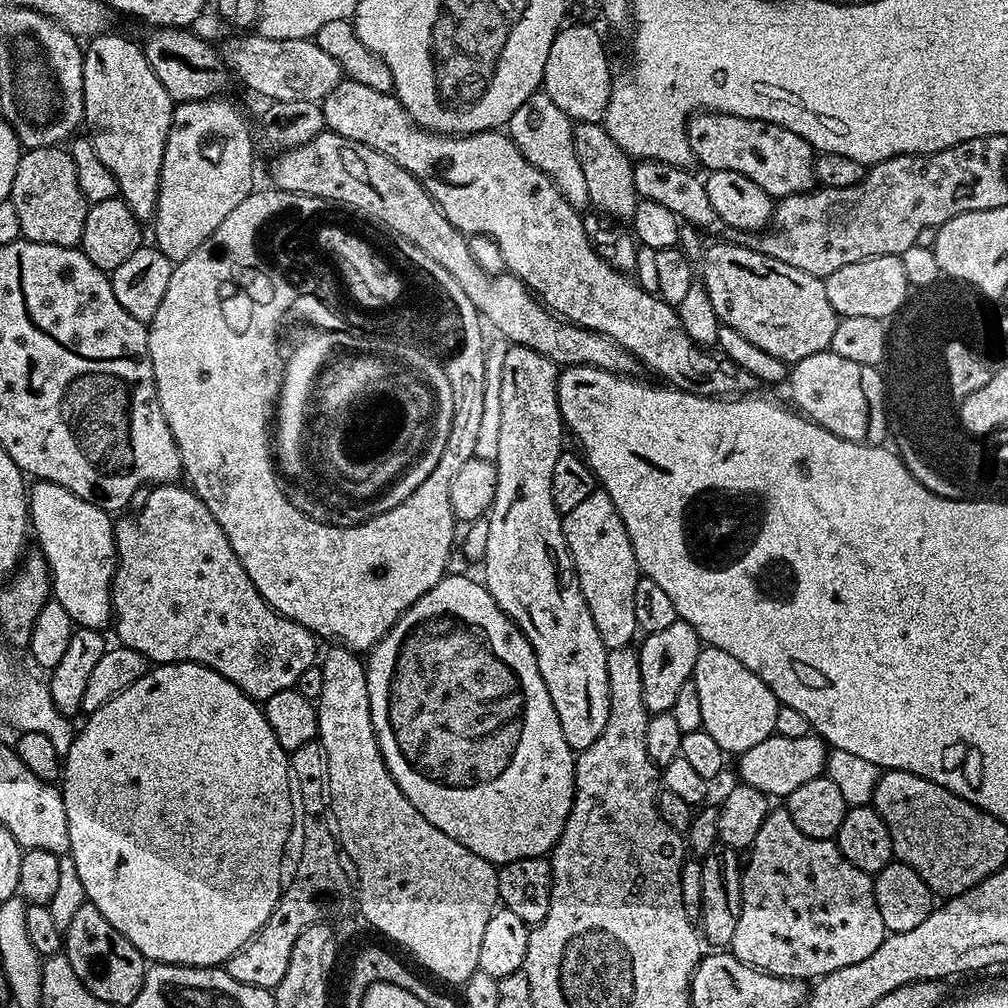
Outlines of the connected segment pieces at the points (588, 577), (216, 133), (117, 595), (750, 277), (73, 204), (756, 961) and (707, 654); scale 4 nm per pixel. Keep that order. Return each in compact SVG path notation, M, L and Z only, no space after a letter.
M602 490L592 492L590 498L574 506L574 510L563 513L562 523L566 546L572 555L586 606L590 606L590 618L594 618L594 626L598 626L602 642L610 650L629 647L638 636L634 590L642 573L634 558L630 534L626 534L626 526L614 502L610 502L610 494Z
M213 98L211 100L186 100L177 103L172 109L172 125L170 126L170 134L166 138L166 150L161 164L160 189L157 194L157 202L154 215L154 223L156 222L156 240L155 247L162 250L162 254L166 254L166 258L170 258L173 262L179 262L190 258L190 254L194 254L194 250L198 250L198 246L202 246L202 242L206 242L206 238L210 238L210 234L214 234L214 230L218 230L218 226L222 226L226 214L230 214L230 210L234 210L234 206L238 206L238 202L242 202L242 198L246 198L254 191L252 184L252 136L254 140L254 132L248 129L248 124L244 121L244 116L225 98Z
M173 482L170 484L161 484L153 487L150 498L147 499L144 508L139 509L134 516L121 515L119 519L115 521L114 531L116 533L116 573L112 576L112 611L114 613L114 628L116 624L116 636L121 645L138 650L138 654L142 654L153 665L159 666L161 664L181 664L182 662L194 662L195 664L201 664L207 668L213 668L218 674L222 674L222 678L230 678L230 682L234 682L234 686L238 686L238 690L242 690L249 698L257 702L263 702L270 698L270 694L278 694L278 690L286 690L287 688L295 688L298 678L302 678L302 670L313 667L318 660L318 652L316 656L316 644L318 644L317 637L312 635L312 631L309 628L302 627L298 622L294 622L290 618L286 618L282 614L275 612L273 608L262 598L262 594L258 594L258 590L254 586L254 582L250 582L250 574L246 574L246 570L242 566L242 562L238 558L238 554L234 554L234 550L230 546L230 542L226 538L226 534L222 530L222 526L218 526L218 522L214 518L214 514L210 514L210 510L204 501L192 491L191 487L183 486L179 488L179 483Z
M719 242L703 249L704 273L702 279L706 286L706 294L710 294L710 303L714 305L714 314L718 314L721 325L738 330L746 342L758 346L758 350L766 350L766 354L774 354L774 358L791 366L802 358L810 358L810 354L818 354L831 349L834 338L834 326L838 319L834 306L830 306L830 298L826 298L826 286L823 279L814 274L806 274L806 270L798 270L786 262L778 262L778 258L770 258L753 248L745 248L743 244Z
M60 146L27 149L18 162L10 199L18 210L23 239L63 248L79 245L90 205L78 188L78 170L74 170L71 151Z
M773 807L769 811L768 817L762 822L762 830L758 830L758 838L754 838L747 856L740 878L740 913L738 922L734 926L734 938L730 945L732 955L737 956L742 962L746 962L746 966L782 978L812 982L834 970L842 970L842 966L854 966L854 962L862 962L862 958L870 958L870 954L874 954L874 950L878 950L878 946L882 946L886 929L882 922L882 914L878 914L878 902L874 902L873 877L869 873L858 870L858 866L851 864L836 845L835 839L819 840L802 834L802 830L798 830L798 826L794 826L794 818L790 818L787 807Z
M701 647L690 682L698 690L702 705L702 728L722 746L725 754L750 750L750 746L758 746L758 742L775 733L774 718L778 718L780 709L776 696L754 670L746 670L746 666L742 666L738 658L730 658L726 650Z

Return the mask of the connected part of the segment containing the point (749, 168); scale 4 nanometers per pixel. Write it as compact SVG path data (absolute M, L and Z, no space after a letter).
M721 112L697 114L686 125L686 148L696 155L697 162L704 170L734 170L738 174L746 174L750 182L758 182L758 186L762 186L762 190L773 198L810 192L816 184L816 156L812 145L806 142L806 138L798 138L794 130L786 130L770 122L738 118Z

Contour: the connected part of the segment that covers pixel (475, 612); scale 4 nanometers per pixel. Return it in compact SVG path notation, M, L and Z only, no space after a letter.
M446 574L433 588L426 590L418 602L414 602L394 622L388 633L374 645L366 656L366 686L370 694L370 718L374 722L374 734L378 746L382 750L384 764L390 770L396 785L406 794L406 798L442 834L450 834L454 842L462 842L466 850L478 854L478 858L486 858L494 865L509 864L518 858L547 857L556 847L558 838L566 826L566 818L574 802L576 789L576 757L571 746L566 742L566 734L562 734L562 722L558 722L558 714L554 710L554 702L550 702L550 690L546 690L546 682L538 670L536 651L530 646L524 632L494 602L492 595L479 579L471 580L468 576L452 576Z

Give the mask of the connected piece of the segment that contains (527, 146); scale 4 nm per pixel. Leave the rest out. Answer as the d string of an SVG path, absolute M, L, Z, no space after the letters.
M537 90L533 96L526 98L518 110L514 110L512 117L506 125L507 135L518 146L518 150L526 158L526 162L532 163L532 156L536 156L534 166L542 170L558 186L558 190L567 198L577 210L584 210L589 207L588 195L586 194L586 178L582 174L582 166L578 163L578 154L574 154L574 134L572 129L574 121L550 98L543 90Z

